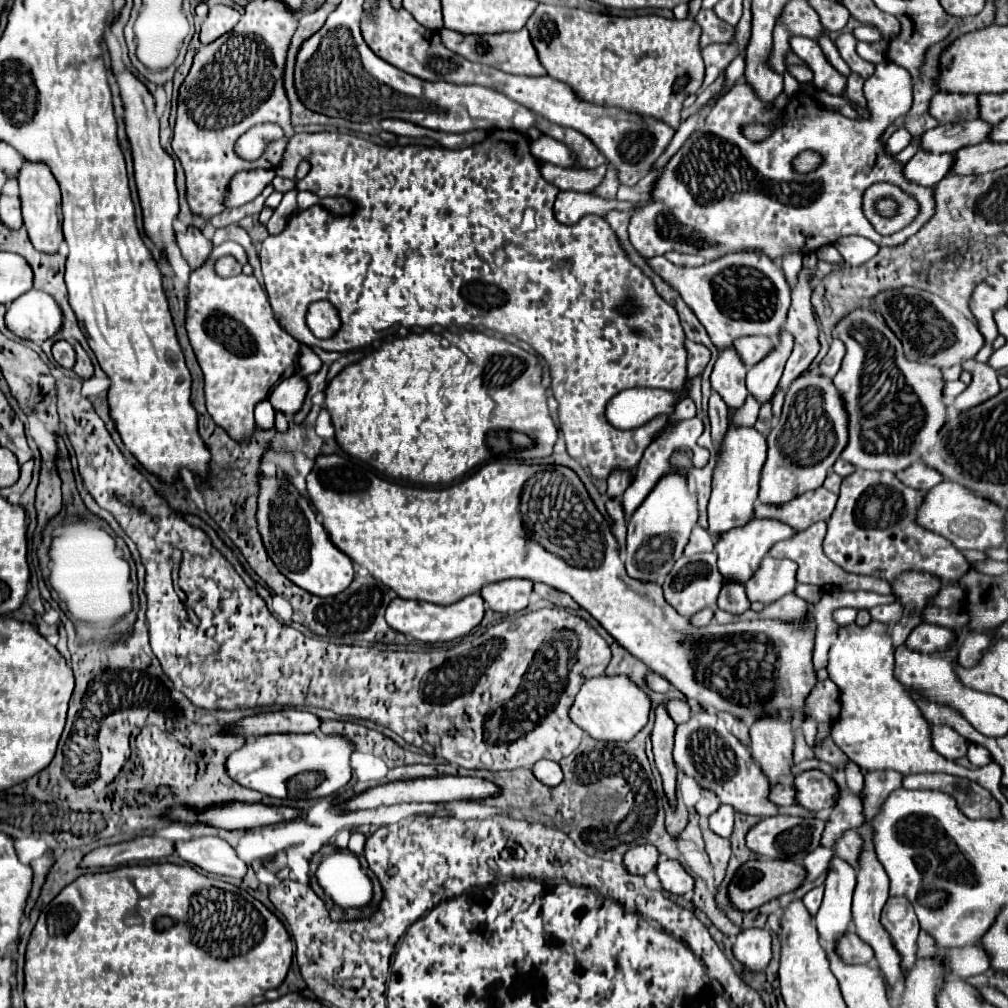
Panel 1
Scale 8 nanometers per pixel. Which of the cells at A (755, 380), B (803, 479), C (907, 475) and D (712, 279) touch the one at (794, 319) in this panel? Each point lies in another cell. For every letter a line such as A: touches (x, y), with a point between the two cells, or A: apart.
A: touches (789, 356)
B: touches (794, 378)
C: apart
D: touches (788, 308)

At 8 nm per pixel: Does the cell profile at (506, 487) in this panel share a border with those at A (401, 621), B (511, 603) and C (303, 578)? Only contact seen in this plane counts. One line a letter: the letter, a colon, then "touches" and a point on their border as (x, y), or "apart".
A: touches (435, 602)
B: touches (507, 578)
C: touches (328, 533)

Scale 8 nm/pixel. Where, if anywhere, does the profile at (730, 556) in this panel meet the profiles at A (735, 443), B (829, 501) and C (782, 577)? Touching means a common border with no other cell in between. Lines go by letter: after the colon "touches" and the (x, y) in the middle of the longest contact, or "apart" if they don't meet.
A: touches (734, 527)
B: touches (778, 520)
C: touches (755, 570)

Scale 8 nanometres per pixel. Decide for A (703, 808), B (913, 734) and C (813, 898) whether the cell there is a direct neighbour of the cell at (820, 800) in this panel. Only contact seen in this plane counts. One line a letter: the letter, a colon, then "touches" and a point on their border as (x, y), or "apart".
A: apart
B: apart
C: apart

